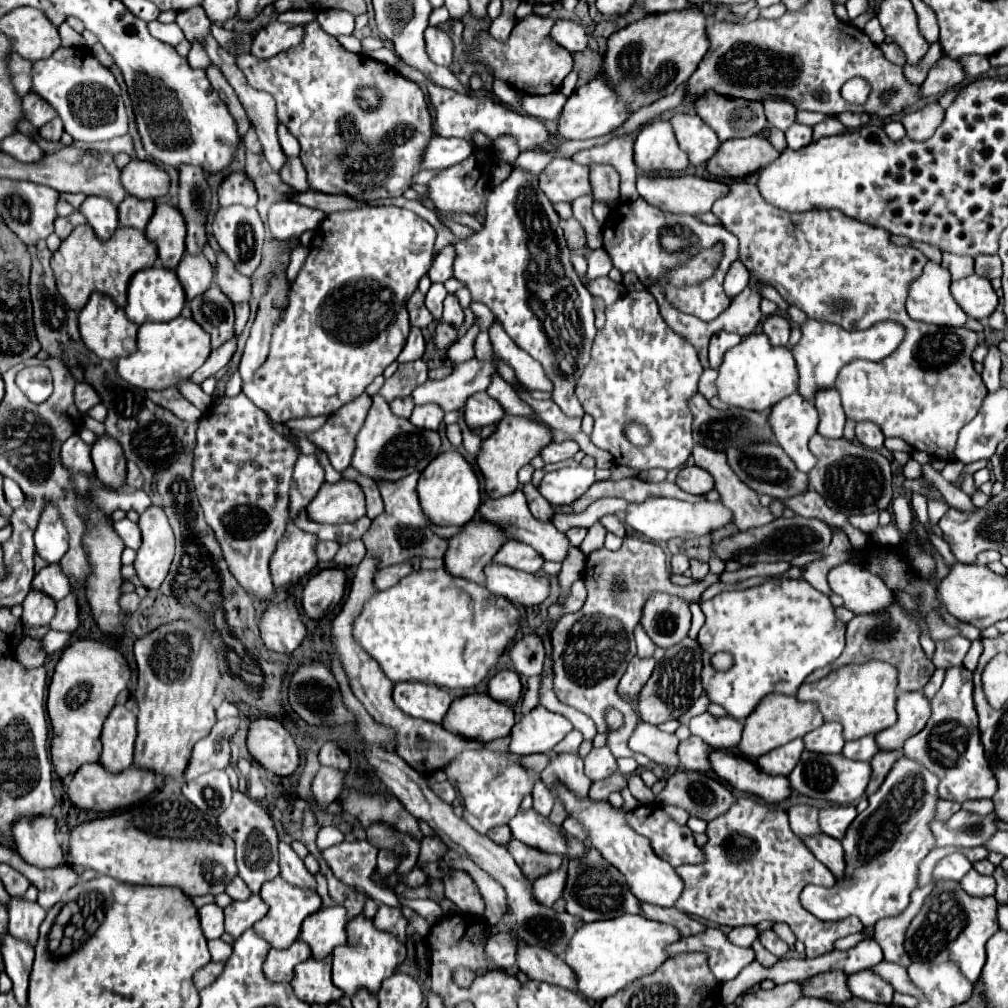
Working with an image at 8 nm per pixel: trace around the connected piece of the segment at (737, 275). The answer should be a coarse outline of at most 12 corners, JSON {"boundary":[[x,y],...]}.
{"boundary":[[738,261],[726,275],[726,293],[736,297],[748,285],[748,269]]}

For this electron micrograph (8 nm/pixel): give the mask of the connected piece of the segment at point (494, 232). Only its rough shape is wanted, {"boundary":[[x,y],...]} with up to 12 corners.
{"boundary":[[516,167],[486,223],[458,241],[454,279],[542,363],[552,399],[596,335],[538,175]]}

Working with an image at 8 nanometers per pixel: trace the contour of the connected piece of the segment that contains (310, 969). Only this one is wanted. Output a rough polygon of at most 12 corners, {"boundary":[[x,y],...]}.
{"boundary":[[332,957],[294,969],[294,993],[306,1003],[334,1003]]}

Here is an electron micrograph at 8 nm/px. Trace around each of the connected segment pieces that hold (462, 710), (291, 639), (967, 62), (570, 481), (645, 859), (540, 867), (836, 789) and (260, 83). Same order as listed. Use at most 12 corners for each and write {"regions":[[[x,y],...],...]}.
{"regions":[[[486,693],[454,699],[442,725],[488,743],[510,735],[514,711]],[[292,597],[268,605],[260,623],[270,651],[292,653],[306,627]],[[966,55],[962,63],[968,77],[980,77],[990,69],[988,57]],[[576,465],[546,473],[540,493],[552,507],[570,505],[596,481]],[[558,795],[642,903],[674,907],[680,875],[610,803]],[[512,839],[506,849],[534,883],[562,867],[562,855]],[[804,751],[788,779],[810,799],[864,797],[870,763]],[[312,21],[236,59],[276,99],[308,185],[400,197],[422,89]]]}

